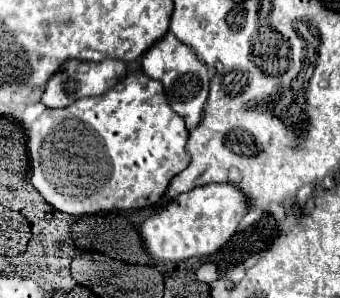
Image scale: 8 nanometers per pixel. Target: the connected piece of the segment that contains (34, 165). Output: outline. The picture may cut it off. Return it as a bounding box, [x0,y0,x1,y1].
[26,70,190,216]

